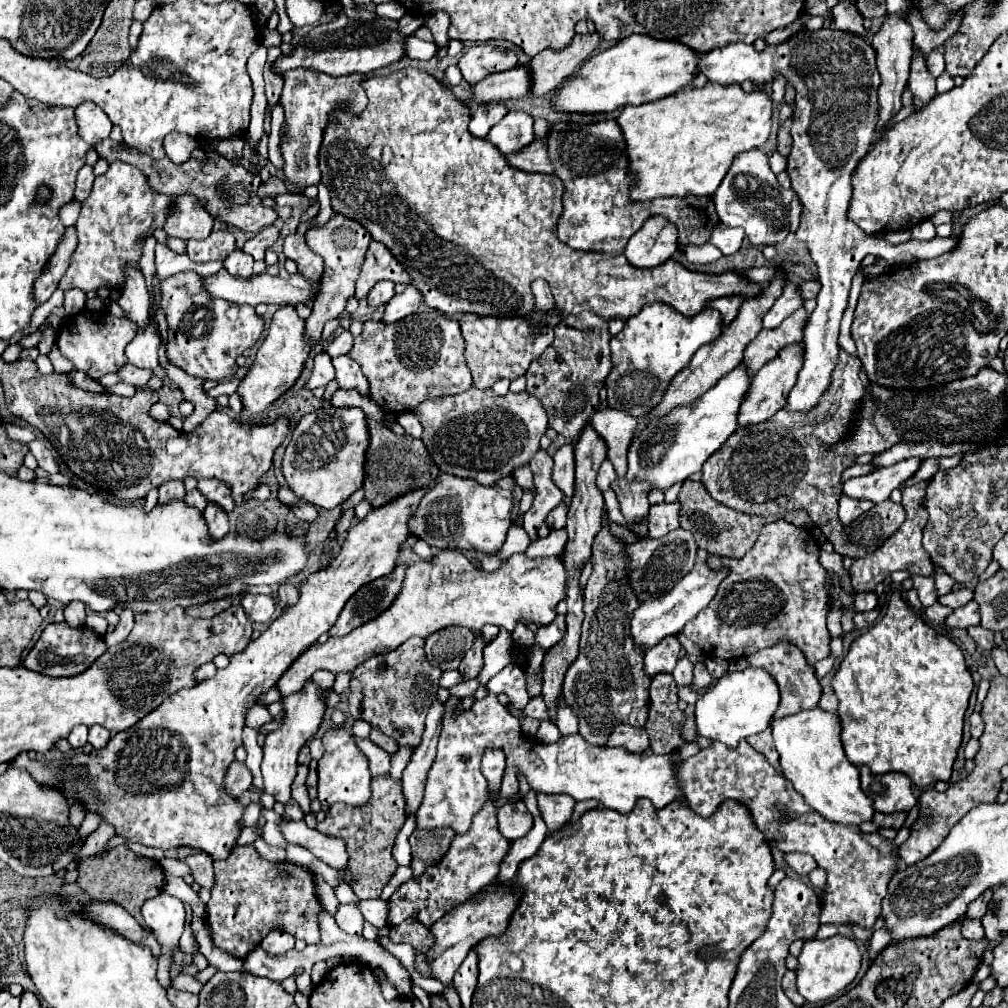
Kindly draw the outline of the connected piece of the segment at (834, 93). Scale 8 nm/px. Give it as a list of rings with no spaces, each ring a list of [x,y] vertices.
[[[821,28],[817,32],[801,32],[781,42],[779,46],[767,46],[765,52],[757,52],[753,46],[743,42],[733,42],[701,54],[699,58],[699,72],[703,72],[709,82],[717,84],[741,84],[745,80],[765,84],[773,80],[775,70],[783,72],[787,82],[797,90],[797,118],[791,126],[793,148],[787,158],[787,174],[803,204],[801,226],[795,236],[811,250],[811,258],[817,264],[821,282],[817,308],[809,316],[809,322],[803,330],[805,362],[797,384],[789,392],[785,408],[791,412],[811,412],[831,384],[831,372],[839,358],[839,324],[847,308],[851,280],[861,260],[867,254],[875,254],[887,260],[891,266],[915,264],[919,260],[949,252],[955,248],[957,238],[937,236],[927,242],[909,240],[905,244],[893,246],[887,240],[865,234],[857,228],[855,222],[847,218],[847,208],[853,194],[851,174],[873,142],[879,108],[879,72],[875,66],[875,50],[867,40],[851,36],[849,32]]]

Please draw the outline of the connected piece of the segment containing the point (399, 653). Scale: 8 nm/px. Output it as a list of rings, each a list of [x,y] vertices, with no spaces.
[[[413,636],[387,654],[371,656],[351,672],[351,716],[369,722],[385,736],[391,736],[399,746],[419,746],[427,708],[431,706],[431,700],[437,698],[441,670],[427,662],[423,644],[423,638]]]

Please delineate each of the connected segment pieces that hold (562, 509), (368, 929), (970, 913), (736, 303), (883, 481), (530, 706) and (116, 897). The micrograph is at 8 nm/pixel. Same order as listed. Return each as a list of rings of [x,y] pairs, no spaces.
[[[561,502],[553,512],[549,512],[549,516],[545,518],[545,524],[551,528],[551,530],[561,530],[565,528],[565,522],[567,522],[567,504]]]
[[[364,921],[362,935],[367,940],[376,940],[378,936],[389,935],[389,928],[388,927],[376,928],[373,925],[371,925],[369,922]]]
[[[989,890],[989,892],[983,892],[983,896],[979,896],[979,900],[973,900],[973,902],[969,904],[965,916],[967,916],[967,918],[977,918],[977,920],[983,918],[985,912],[987,912],[987,904],[991,902],[991,896],[993,896],[991,890]]]
[[[725,296],[725,298],[717,298],[717,300],[711,300],[709,302],[709,306],[711,308],[715,308],[715,310],[719,310],[721,312],[721,316],[723,316],[723,322],[725,324],[729,324],[735,316],[737,316],[737,312],[739,312],[739,306],[741,306],[741,302],[743,302],[745,298],[743,296]]]
[[[909,458],[903,462],[897,462],[887,468],[879,468],[867,476],[849,478],[843,484],[843,494],[851,498],[863,498],[871,502],[885,502],[889,500],[891,492],[899,488],[905,480],[909,480],[921,466],[921,458]]]
[[[541,695],[530,700],[522,712],[524,715],[534,719],[551,721],[549,713],[547,712],[547,707]]]
[[[117,846],[113,850],[109,850],[105,856],[95,856],[95,858],[85,858],[79,866],[79,878],[77,878],[77,886],[89,896],[89,898],[97,898],[99,902],[115,902],[121,908],[125,908],[141,926],[143,924],[143,916],[141,916],[141,906],[147,898],[157,896],[159,892],[163,892],[163,884],[165,884],[165,874],[161,870],[161,866],[151,860],[151,858],[143,858],[133,854],[127,846]]]

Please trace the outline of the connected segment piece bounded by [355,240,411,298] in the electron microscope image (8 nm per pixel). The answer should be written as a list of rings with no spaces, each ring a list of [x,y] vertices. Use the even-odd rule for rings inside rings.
[[[373,240],[357,280],[355,296],[365,298],[369,294],[369,288],[373,288],[379,280],[391,280],[395,284],[411,284],[411,276],[405,270],[405,266],[397,262],[397,258],[385,248],[385,244]]]

